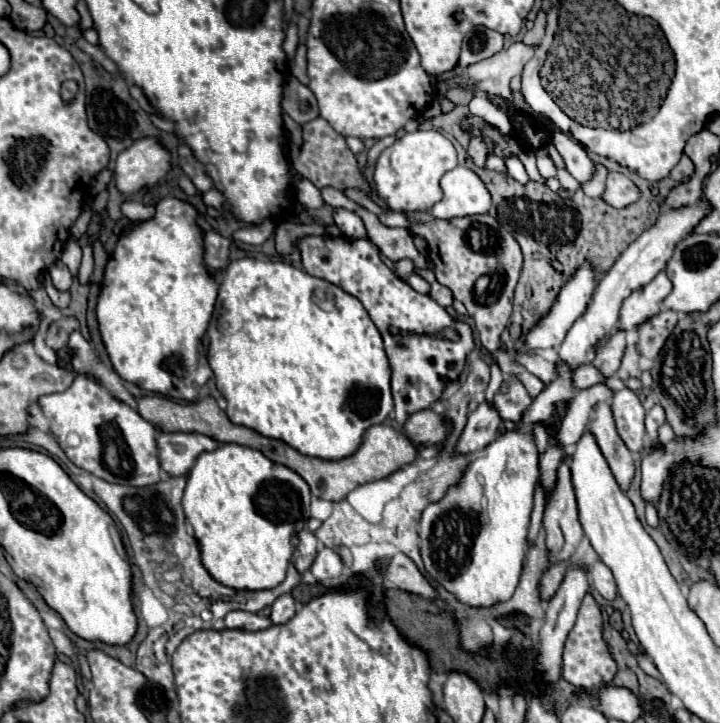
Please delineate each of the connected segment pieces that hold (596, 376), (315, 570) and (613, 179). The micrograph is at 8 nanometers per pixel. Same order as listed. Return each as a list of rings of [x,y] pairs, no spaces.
[[[582,364],[574,370],[570,370],[570,374],[572,374],[572,382],[574,382],[576,390],[584,390],[584,388],[604,382],[602,374],[592,364]]]
[[[324,546],[318,550],[318,556],[316,556],[310,572],[318,582],[322,582],[328,578],[338,578],[342,574],[342,568],[344,568],[344,564],[342,564],[340,556],[334,550]]]
[[[608,172],[606,190],[602,194],[602,200],[606,204],[610,204],[612,208],[624,208],[624,206],[636,202],[638,198],[640,198],[640,192],[628,176],[624,176],[620,172]]]

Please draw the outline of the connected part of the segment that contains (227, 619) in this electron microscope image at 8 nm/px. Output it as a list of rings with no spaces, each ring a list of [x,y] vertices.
[[[234,610],[228,612],[224,616],[224,624],[226,628],[240,628],[240,630],[264,630],[268,628],[272,622],[268,616],[260,616],[260,614],[252,614],[252,612],[244,612],[244,610]]]

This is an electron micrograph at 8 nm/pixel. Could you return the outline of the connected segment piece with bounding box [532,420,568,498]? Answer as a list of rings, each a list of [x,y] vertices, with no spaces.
[[[554,420],[554,424],[534,424],[532,428],[534,444],[538,448],[540,484],[542,484],[546,498],[556,488],[556,470],[568,458],[568,452],[558,442],[558,430],[560,430],[558,420]]]

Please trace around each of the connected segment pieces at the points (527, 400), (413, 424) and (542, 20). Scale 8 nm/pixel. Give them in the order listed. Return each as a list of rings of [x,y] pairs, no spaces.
[[[506,380],[502,386],[502,390],[494,396],[494,406],[498,410],[498,416],[502,420],[510,420],[514,424],[522,422],[522,414],[530,408],[532,398],[526,392],[526,388],[522,386],[520,380]]]
[[[422,410],[422,412],[414,412],[406,420],[402,432],[414,444],[414,448],[426,448],[442,442],[442,438],[446,438],[446,434],[450,432],[450,428],[440,414],[432,410]]]
[[[540,10],[540,12],[538,12],[538,18],[536,18],[536,22],[534,22],[534,28],[532,28],[530,32],[526,32],[526,36],[522,38],[522,42],[524,42],[524,44],[530,44],[532,48],[536,48],[536,46],[540,44],[542,36],[544,36],[544,28],[546,28],[546,14]]]

